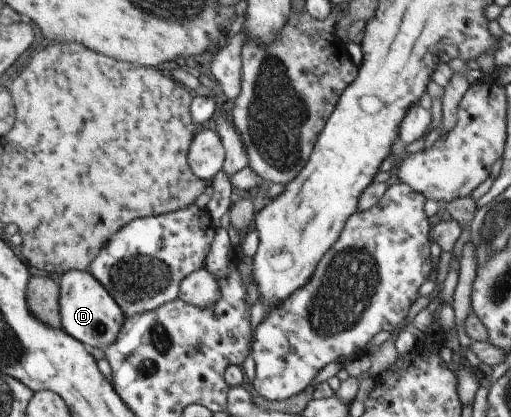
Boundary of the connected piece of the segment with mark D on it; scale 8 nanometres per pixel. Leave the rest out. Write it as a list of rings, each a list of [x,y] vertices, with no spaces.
[[[71,270],[62,274],[58,284],[58,310],[60,328],[66,335],[102,351],[115,341],[125,318],[109,292],[88,271]]]

